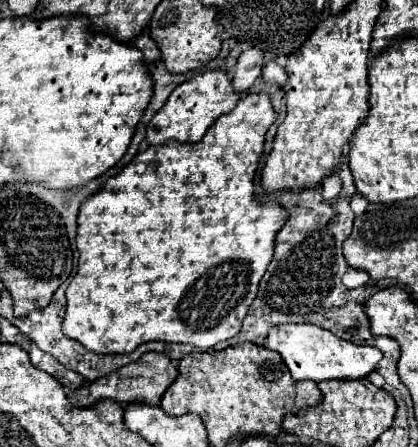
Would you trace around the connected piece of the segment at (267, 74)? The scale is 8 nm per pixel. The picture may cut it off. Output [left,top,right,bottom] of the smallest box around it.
[261,61,287,85]

